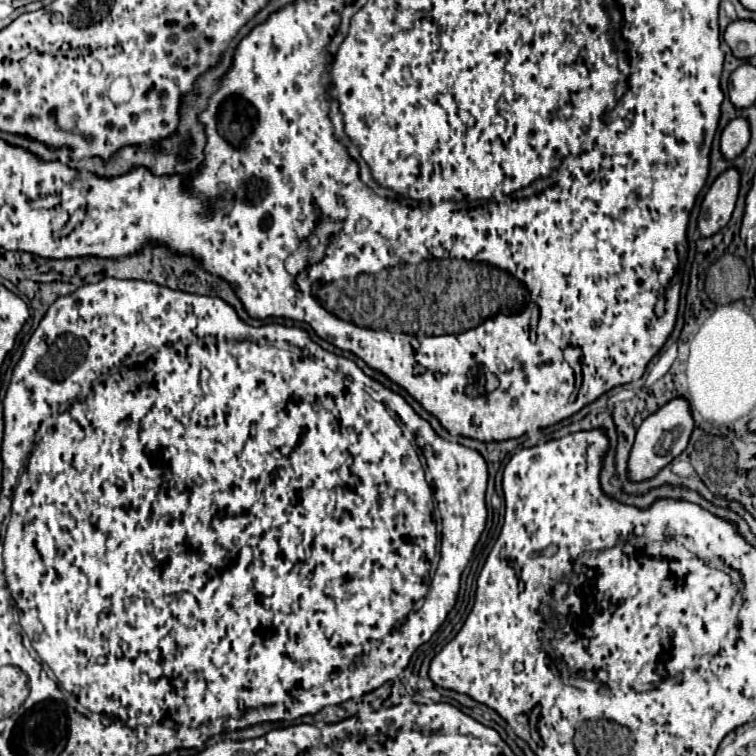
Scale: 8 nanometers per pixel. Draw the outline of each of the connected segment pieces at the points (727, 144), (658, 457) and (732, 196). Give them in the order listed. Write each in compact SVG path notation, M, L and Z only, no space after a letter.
M744 117L732 119L724 127L722 139L720 139L720 147L722 147L724 157L726 159L738 157L746 149L748 141L750 141L750 125L748 125L748 119L744 119Z
M674 397L672 401L662 405L656 413L646 417L642 421L642 425L638 427L636 441L634 441L634 447L630 451L630 459L628 459L630 479L642 481L642 479L654 477L662 467L666 467L672 459L676 459L686 449L692 431L694 431L692 409L684 397Z
M736 167L726 169L710 187L702 201L700 217L698 217L698 229L700 235L708 237L714 235L718 229L722 229L734 211L734 203L740 189L740 173Z

